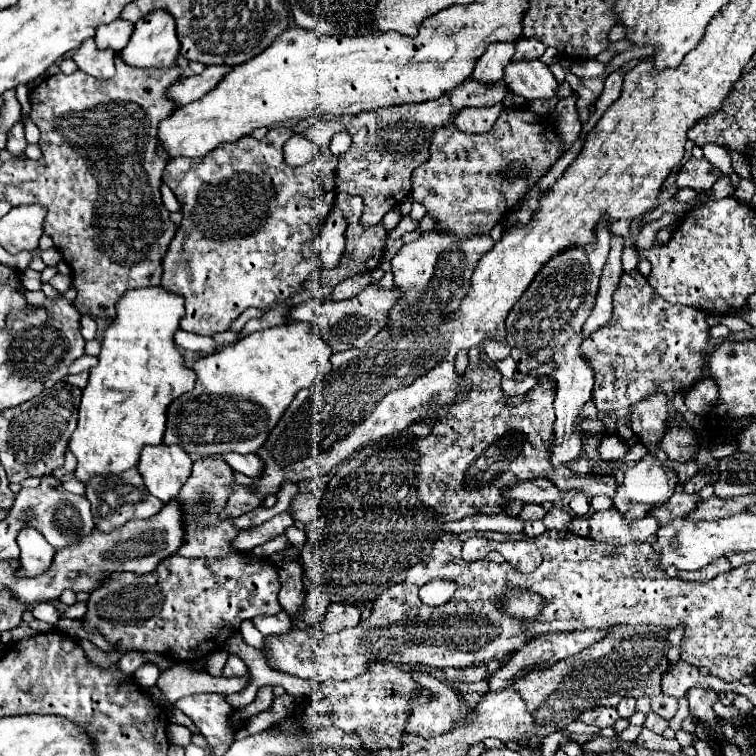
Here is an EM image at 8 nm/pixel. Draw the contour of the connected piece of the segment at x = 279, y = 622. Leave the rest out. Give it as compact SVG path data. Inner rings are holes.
M284 609L280 613L276 613L276 615L258 615L258 617L254 617L254 627L264 635L288 633L292 629L290 617L288 617L288 613Z

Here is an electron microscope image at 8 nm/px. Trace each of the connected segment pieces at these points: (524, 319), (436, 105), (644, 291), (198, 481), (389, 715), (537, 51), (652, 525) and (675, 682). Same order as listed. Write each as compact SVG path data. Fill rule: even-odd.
M602 217L594 231L594 241L580 247L572 245L570 249L552 257L538 271L530 289L522 293L518 303L506 317L506 341L512 347L510 357L516 361L514 381L522 381L536 367L542 365L538 355L554 355L562 345L568 343L576 333L580 333L584 321L588 319L594 303L596 289L600 283L602 269L608 261L608 245L612 233L608 231L608 221Z
M468 77L462 85L450 89L434 101L414 105L394 105L376 111L364 111L354 117L344 117L344 125L352 135L352 147L338 157L336 185L338 191L360 195L364 199L362 225L372 227L382 221L384 213L400 205L410 193L412 171L428 161L428 147L436 129L450 125L462 107L492 107L504 101L512 91L504 81L486 85Z
M638 269L622 273L620 285L614 291L612 319L604 327L596 329L590 337L586 337L580 345L582 357L586 357L586 361L594 369L592 401L596 409L620 409L632 405L630 401L642 401L656 393L674 395L690 391L704 373L710 345L712 341L708 333L706 315L702 315L700 309L690 309L686 305L670 305L668 301L658 297L654 289L650 289L646 277Z
M206 457L198 459L192 467L192 475L186 481L186 485L176 495L176 501L180 505L182 517L184 517L184 541L180 549L176 551L182 557L206 557L206 559L218 559L226 557L228 553L234 553L232 541L236 539L242 529L234 525L232 517L220 517L220 513L226 507L226 501L232 493L234 483L234 469L220 457Z
M374 661L368 669L346 681L328 679L326 683L318 683L316 689L324 695L324 699L334 707L330 713L330 721L334 727L342 729L348 735L358 735L368 749L398 749L402 745L402 727L408 719L410 697L414 693L422 693L426 689L418 687L408 671L402 671L394 663Z
M522 37L512 61L532 61L532 59L538 59L544 51L546 51L546 45L542 41Z
M616 507L606 511L596 511L588 519L590 537L608 545L628 545L628 543L654 543L658 521L650 515L642 519L628 521Z
M682 659L662 675L662 691L674 699L684 697L690 687L704 687L704 689L718 689L718 691L730 689L722 679L716 681L716 677L712 675L702 675L698 669L686 665L686 661Z

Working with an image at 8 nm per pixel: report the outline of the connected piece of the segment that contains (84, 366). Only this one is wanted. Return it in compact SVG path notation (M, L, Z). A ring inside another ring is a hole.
M82 355L82 357L78 357L78 361L74 361L72 365L70 365L70 373L80 373L80 371L88 371L90 367L94 367L98 363L98 357L94 357L94 355Z

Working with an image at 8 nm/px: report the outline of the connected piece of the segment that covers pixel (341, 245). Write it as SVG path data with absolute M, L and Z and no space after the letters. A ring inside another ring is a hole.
M334 209L330 211L330 217L326 217L322 229L318 229L316 243L326 269L334 269L344 255L346 227L348 227L348 221L342 217L342 211Z

